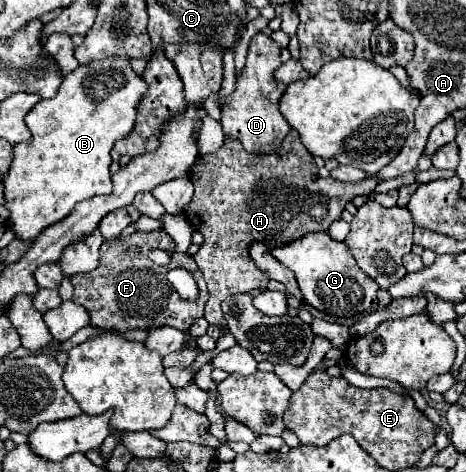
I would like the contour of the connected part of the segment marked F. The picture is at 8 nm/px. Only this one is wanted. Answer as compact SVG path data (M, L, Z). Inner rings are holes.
M165 230L133 232L129 238L117 238L111 242L103 242L101 254L99 254L99 266L85 274L73 274L69 280L75 286L73 302L81 304L89 310L91 324L99 326L99 328L107 328L107 330L119 330L119 332L135 330L135 328L147 330L147 328L159 328L159 326L173 326L179 330L189 330L191 324L203 316L203 306L209 298L207 286L203 282L203 276L201 276L193 256L175 252L175 242ZM131 246L139 246L141 256L137 256L137 258L125 256L125 250ZM155 248L173 252L171 262L167 266L159 266L159 264L151 262L149 252ZM171 268L185 268L193 274L193 278L201 290L197 300L193 300L193 302L181 300L177 290L165 278Z

